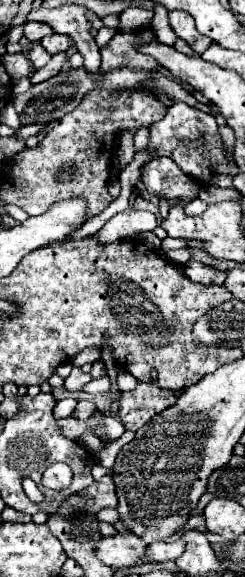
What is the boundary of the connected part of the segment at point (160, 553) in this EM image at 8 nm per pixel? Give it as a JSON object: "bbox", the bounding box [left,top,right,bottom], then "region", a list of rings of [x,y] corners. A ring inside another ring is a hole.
{"bbox":[148,541,184,561],"region":[[[174,541],[174,543],[152,543],[148,545],[148,555],[154,561],[176,561],[184,553],[184,541]]]}

